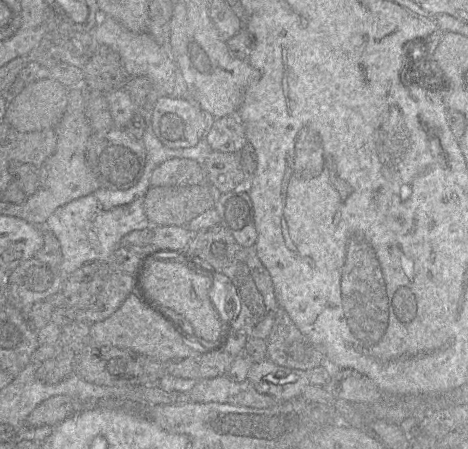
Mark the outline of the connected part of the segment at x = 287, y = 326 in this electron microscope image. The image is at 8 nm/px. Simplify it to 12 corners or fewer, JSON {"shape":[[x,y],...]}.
{"shape":[[279,307],[267,359],[308,371],[329,365]]}

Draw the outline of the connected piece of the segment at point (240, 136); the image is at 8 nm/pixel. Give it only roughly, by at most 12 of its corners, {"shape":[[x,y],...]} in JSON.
{"shape":[[236,115],[216,118],[206,135],[213,151],[239,153],[247,143]]}

